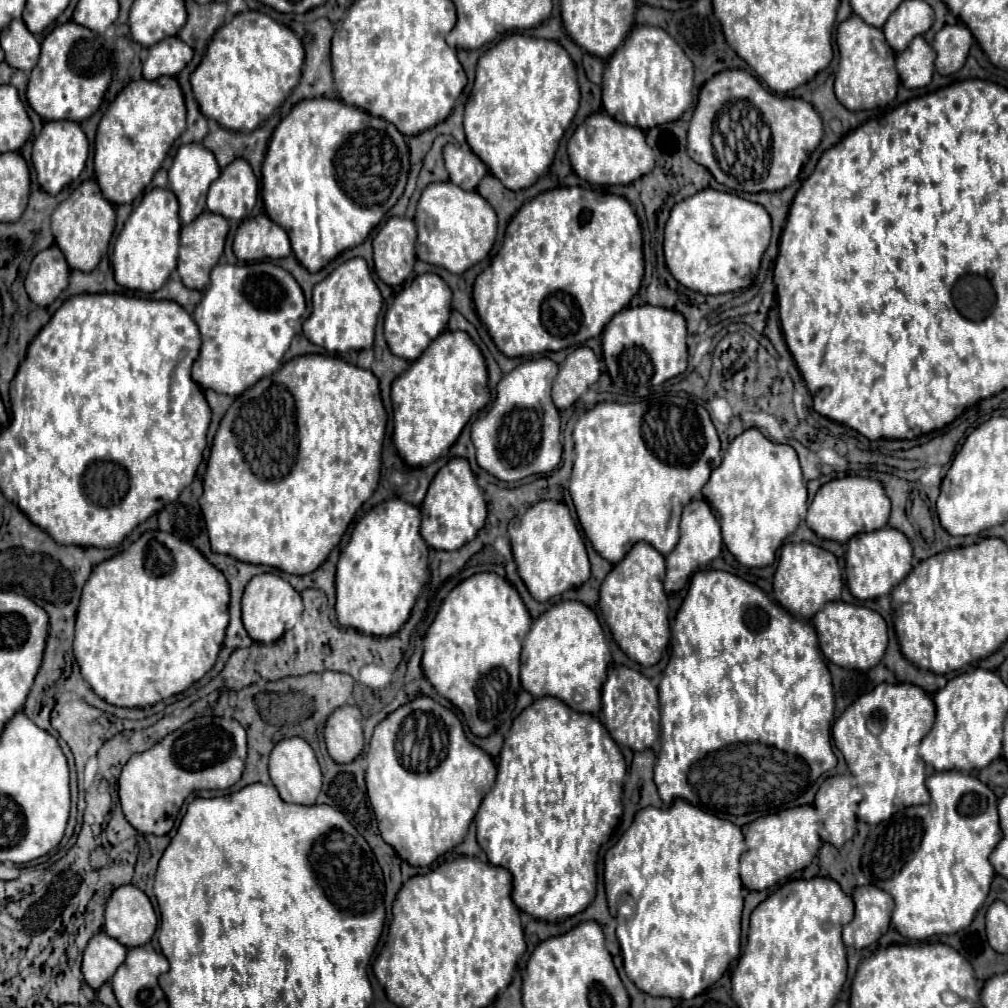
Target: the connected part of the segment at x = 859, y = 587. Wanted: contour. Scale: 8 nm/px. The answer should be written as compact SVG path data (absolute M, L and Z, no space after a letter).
M883 527L879 531L871 533L857 533L847 543L847 559L845 559L845 571L847 571L847 587L853 597L857 599L877 599L883 595L889 595L891 589L903 581L903 577L911 571L911 559L913 559L913 545L907 541L899 529Z

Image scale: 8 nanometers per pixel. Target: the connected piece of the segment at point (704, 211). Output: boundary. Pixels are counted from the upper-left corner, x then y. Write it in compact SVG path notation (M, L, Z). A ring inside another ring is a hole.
M703 189L671 209L665 225L665 261L671 275L703 295L745 289L753 283L771 239L771 217L759 203L737 195Z

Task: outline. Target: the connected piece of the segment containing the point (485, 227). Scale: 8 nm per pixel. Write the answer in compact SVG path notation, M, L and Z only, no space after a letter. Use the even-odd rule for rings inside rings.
M451 181L429 183L425 187L417 203L415 225L419 229L417 257L457 275L483 261L489 255L497 235L495 209L491 209L491 205L487 205L487 201L479 197L479 193L465 191ZM429 223L433 225L429 227Z

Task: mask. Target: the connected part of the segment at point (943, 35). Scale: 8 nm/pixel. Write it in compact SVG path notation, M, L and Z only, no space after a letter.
M963 23L945 25L941 31L937 31L933 39L933 49L937 53L935 69L941 75L951 75L959 71L969 55L973 37L971 31Z

